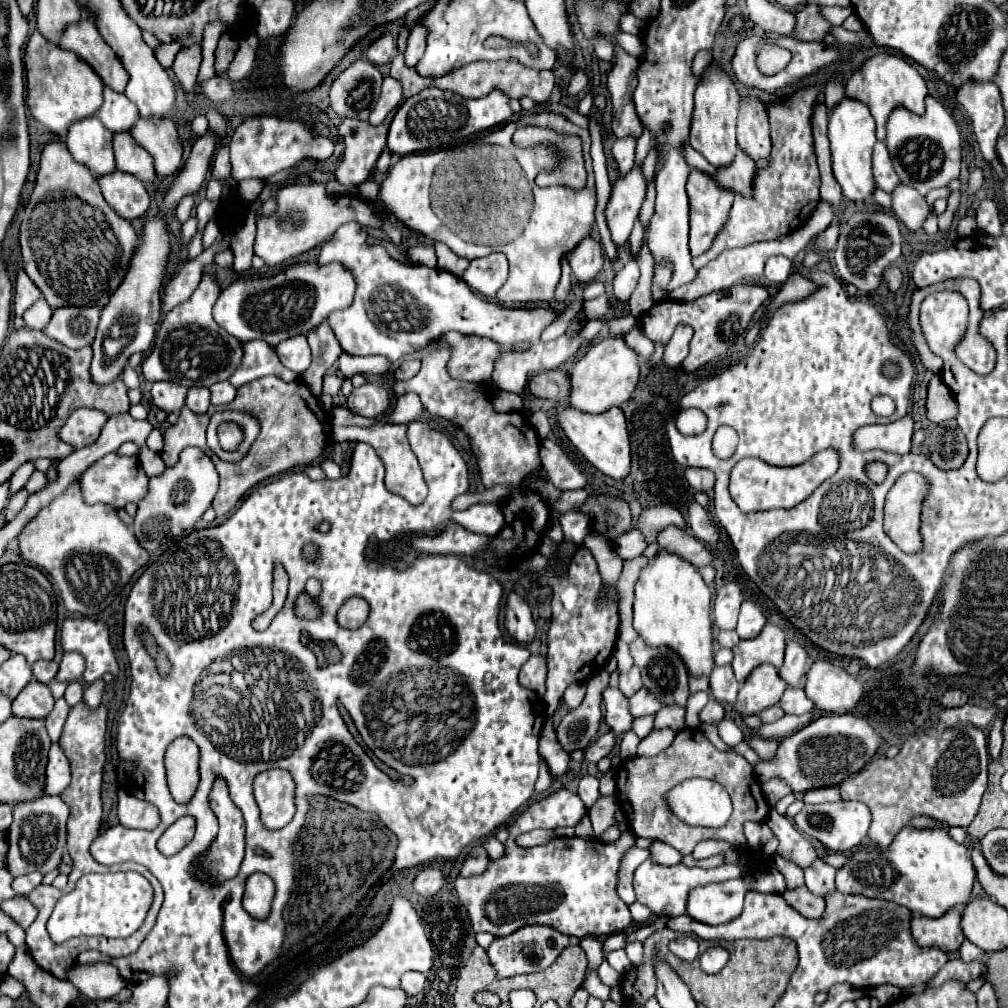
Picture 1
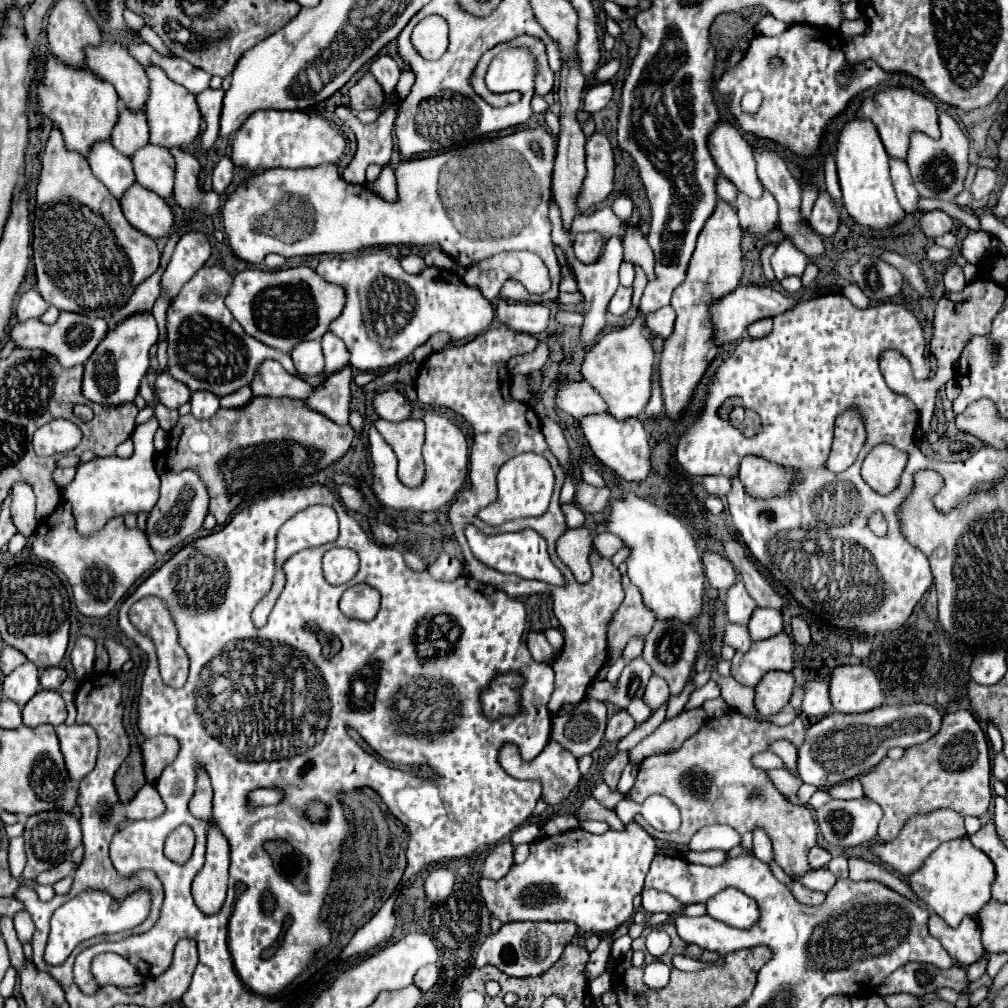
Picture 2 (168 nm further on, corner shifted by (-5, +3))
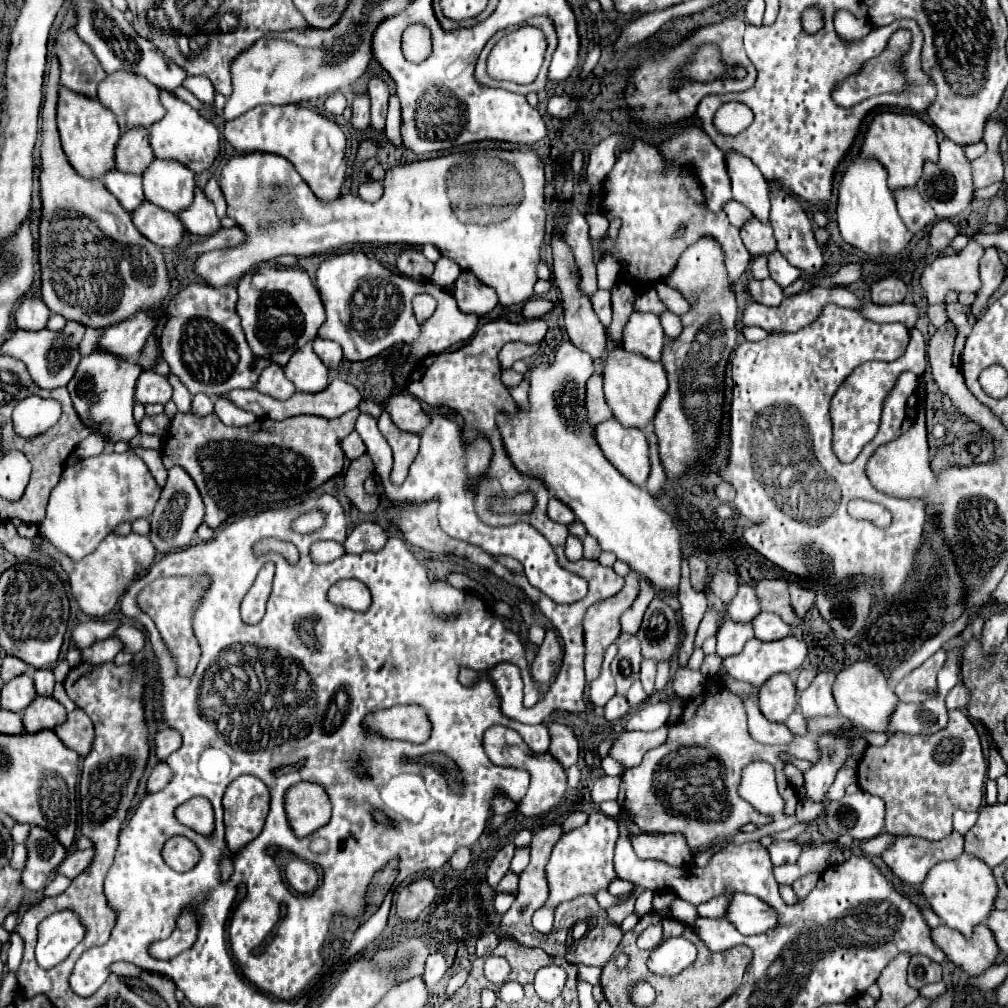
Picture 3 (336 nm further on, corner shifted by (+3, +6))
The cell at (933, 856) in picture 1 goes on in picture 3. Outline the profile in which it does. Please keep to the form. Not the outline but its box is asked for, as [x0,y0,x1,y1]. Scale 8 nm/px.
[922,852,996,936]

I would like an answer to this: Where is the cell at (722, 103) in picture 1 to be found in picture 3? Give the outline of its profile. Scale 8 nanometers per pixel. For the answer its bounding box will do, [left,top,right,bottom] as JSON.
[726,152,770,220]

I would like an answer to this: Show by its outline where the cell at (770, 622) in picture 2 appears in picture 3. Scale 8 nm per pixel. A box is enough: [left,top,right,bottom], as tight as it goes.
[752,612,792,642]

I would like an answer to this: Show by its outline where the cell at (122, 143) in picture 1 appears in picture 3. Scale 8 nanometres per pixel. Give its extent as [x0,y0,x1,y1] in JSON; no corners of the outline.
[142,158,194,212]

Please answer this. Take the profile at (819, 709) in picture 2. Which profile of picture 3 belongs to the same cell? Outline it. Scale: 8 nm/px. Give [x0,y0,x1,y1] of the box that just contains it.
[800,670,836,718]

